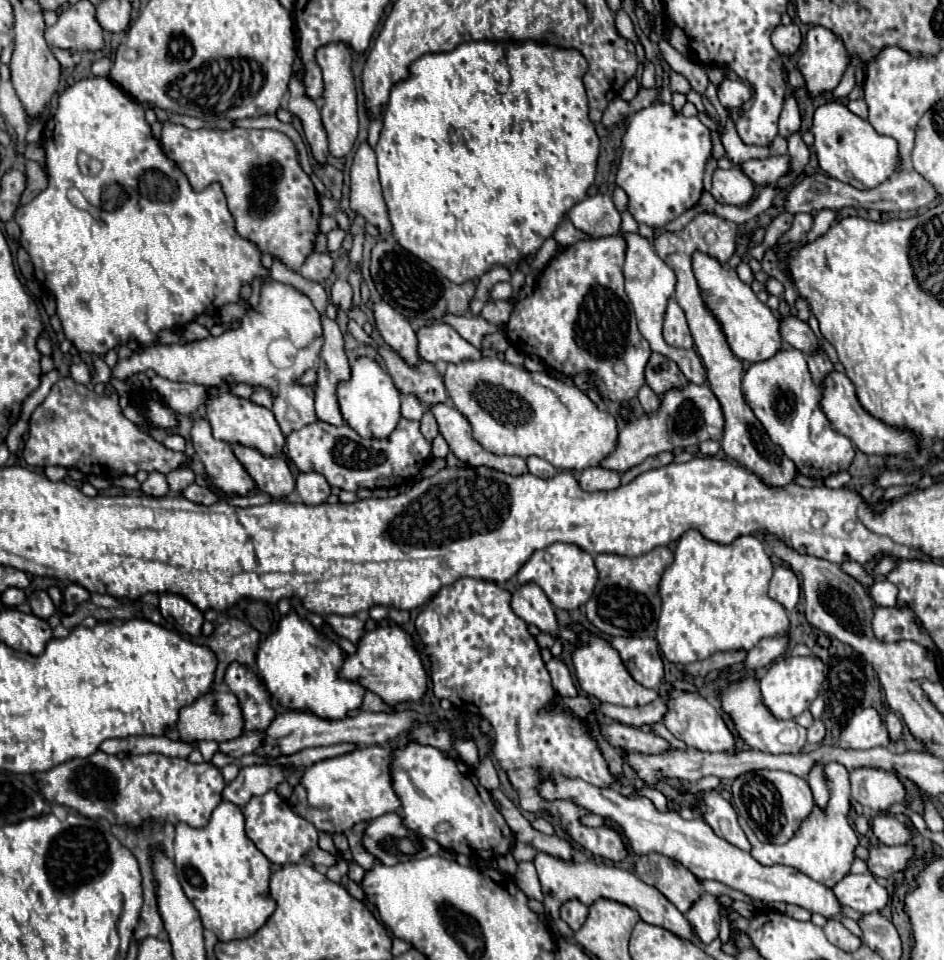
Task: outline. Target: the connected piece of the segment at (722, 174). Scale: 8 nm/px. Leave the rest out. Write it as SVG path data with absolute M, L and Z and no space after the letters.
M739 168L715 170L711 196L719 204L747 206L753 200L753 194L755 194L755 184Z

